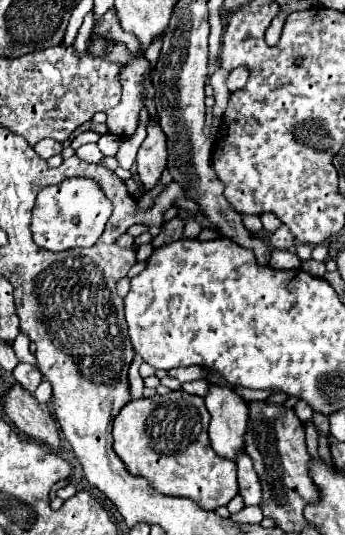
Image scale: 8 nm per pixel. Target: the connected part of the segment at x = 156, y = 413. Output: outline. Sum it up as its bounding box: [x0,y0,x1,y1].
[114,389,238,511]

